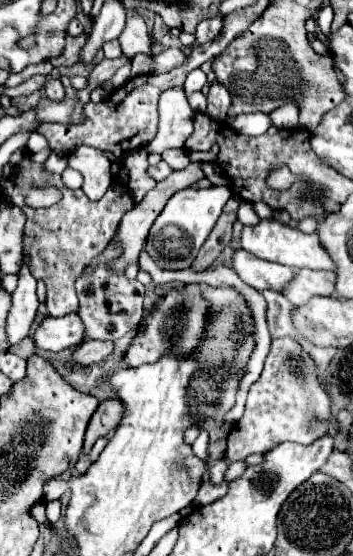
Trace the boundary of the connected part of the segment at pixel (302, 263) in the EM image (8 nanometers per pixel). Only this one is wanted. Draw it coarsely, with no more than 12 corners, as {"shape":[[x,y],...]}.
{"shape":[[276,219],[246,225],[240,243],[266,261],[330,269],[318,235]]}

